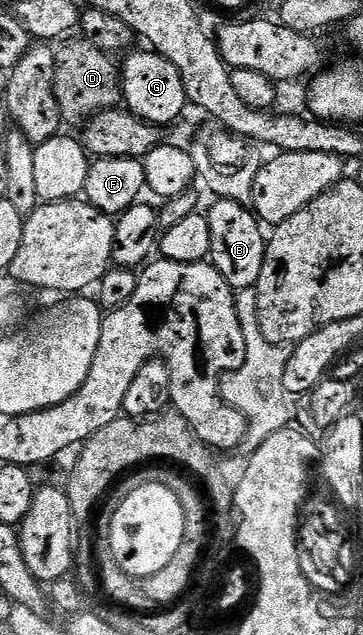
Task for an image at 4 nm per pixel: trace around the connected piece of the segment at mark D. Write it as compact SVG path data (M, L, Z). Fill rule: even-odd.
M70 39L56 49L55 98L59 98L61 119L66 125L88 122L109 108L118 107L123 100L123 85L119 64L110 53L99 50L90 40ZM81 120L81 121L80 121Z

